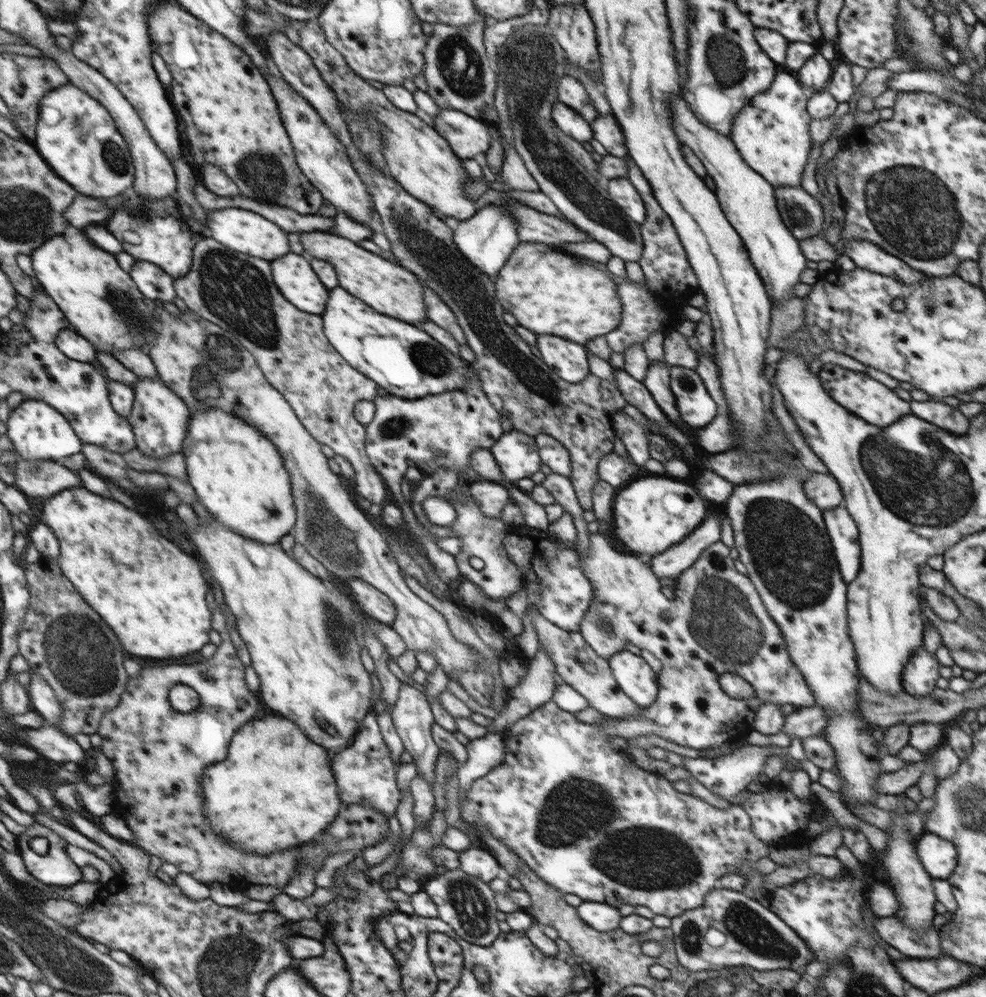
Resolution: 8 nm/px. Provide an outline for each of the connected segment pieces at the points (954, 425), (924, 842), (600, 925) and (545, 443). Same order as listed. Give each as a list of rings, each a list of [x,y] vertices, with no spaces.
[[[928,400],[928,402],[910,402],[910,406],[912,406],[914,416],[918,416],[926,422],[932,422],[948,432],[966,434],[966,430],[968,430],[968,418],[948,404]]]
[[[936,834],[917,838],[916,850],[932,879],[947,880],[957,865],[958,853],[953,842]]]
[[[582,901],[577,908],[579,918],[588,926],[608,932],[619,927],[620,915],[619,907],[610,906],[604,902]]]
[[[539,433],[534,438],[539,448],[541,461],[549,466],[554,473],[569,478],[573,466],[568,450],[558,440],[546,433]]]

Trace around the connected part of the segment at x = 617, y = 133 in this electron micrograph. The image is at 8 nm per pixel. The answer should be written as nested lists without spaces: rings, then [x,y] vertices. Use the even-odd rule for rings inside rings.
[[[612,113],[597,117],[591,122],[591,129],[593,138],[606,149],[608,154],[623,159],[629,156],[624,134]]]

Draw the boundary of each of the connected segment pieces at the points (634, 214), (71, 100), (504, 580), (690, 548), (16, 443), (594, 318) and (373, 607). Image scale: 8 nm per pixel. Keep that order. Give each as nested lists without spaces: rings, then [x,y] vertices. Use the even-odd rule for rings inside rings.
[[[609,179],[608,194],[622,211],[633,221],[641,225],[646,219],[646,208],[635,186],[627,179]]]
[[[69,83],[44,95],[44,118],[31,141],[61,179],[84,196],[98,199],[122,195],[134,186],[130,149],[114,116],[99,100]]]
[[[462,488],[456,500],[451,500],[456,509],[456,518],[452,524],[452,530],[461,542],[461,552],[455,556],[459,574],[466,580],[474,583],[492,600],[508,598],[512,593],[518,592],[523,587],[521,573],[518,566],[512,564],[510,556],[506,556],[505,544],[503,540],[507,535],[508,524],[500,519],[491,519],[484,516],[478,504],[471,495],[468,488]],[[478,557],[484,562],[482,570],[474,570],[470,566],[470,558]]]
[[[707,516],[682,542],[668,547],[650,561],[650,574],[661,578],[675,579],[684,570],[690,569],[702,552],[711,544],[720,541],[720,520],[717,516]]]
[[[38,399],[24,400],[11,411],[7,420],[7,437],[24,460],[51,460],[61,464],[68,462],[68,458],[76,458],[84,445],[67,417]]]
[[[521,242],[512,251],[509,259],[504,263],[503,268],[500,269],[497,276],[494,277],[498,302],[504,307],[505,312],[510,312],[510,314],[518,320],[520,326],[528,328],[528,330],[534,332],[534,334],[554,334],[554,336],[560,336],[560,338],[566,338],[566,340],[572,340],[572,342],[578,342],[578,344],[584,344],[584,342],[588,342],[588,340],[592,340],[592,338],[596,338],[596,336],[604,336],[604,334],[612,332],[612,330],[614,330],[621,322],[622,305],[619,296],[617,295],[618,284],[614,284],[614,281],[606,276],[607,272],[598,270],[595,266],[590,266],[587,262],[584,264],[584,262],[585,260],[581,257],[576,257],[570,253],[563,252],[546,243]]]
[[[361,579],[348,580],[352,599],[364,613],[375,621],[391,626],[396,620],[396,607],[390,598],[380,590]]]

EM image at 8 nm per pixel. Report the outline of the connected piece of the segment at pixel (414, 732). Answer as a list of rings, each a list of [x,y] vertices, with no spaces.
[[[402,682],[395,705],[391,709],[391,715],[393,725],[402,739],[405,750],[412,755],[414,763],[417,765],[417,776],[421,776],[432,790],[432,786],[435,784],[433,781],[435,780],[435,762],[441,754],[441,748],[434,742],[431,733],[435,723],[431,703],[427,701],[427,696],[422,694],[420,690]]]

